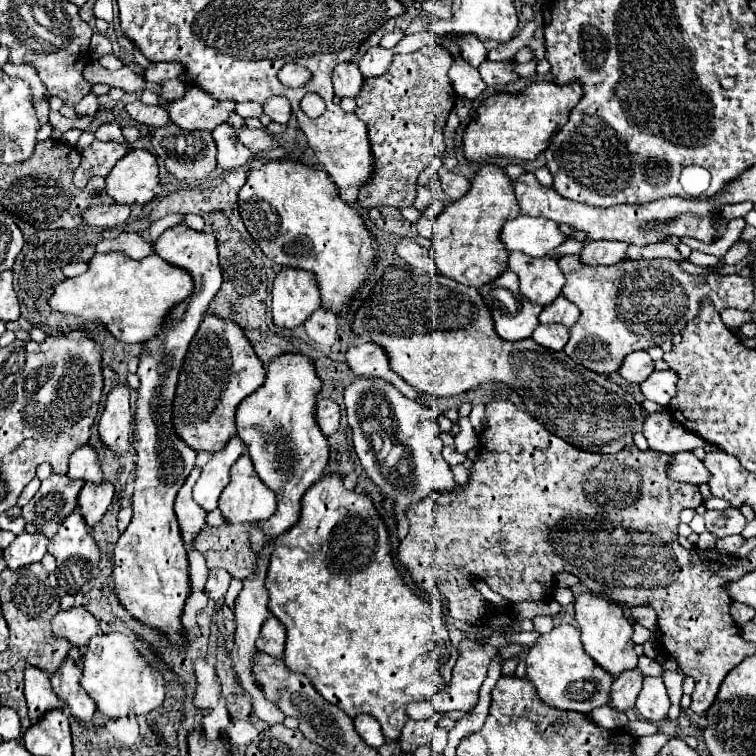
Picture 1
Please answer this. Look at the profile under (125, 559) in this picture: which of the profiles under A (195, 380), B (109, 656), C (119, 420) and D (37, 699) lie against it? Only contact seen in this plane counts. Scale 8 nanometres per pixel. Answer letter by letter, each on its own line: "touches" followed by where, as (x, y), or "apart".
A: touches (176, 388)
B: apart
C: touches (131, 431)
D: apart

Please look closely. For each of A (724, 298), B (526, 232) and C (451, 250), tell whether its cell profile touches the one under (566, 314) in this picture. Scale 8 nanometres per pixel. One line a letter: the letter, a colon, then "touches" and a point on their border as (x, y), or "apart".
A: touches (573, 304)
B: apart
C: apart

